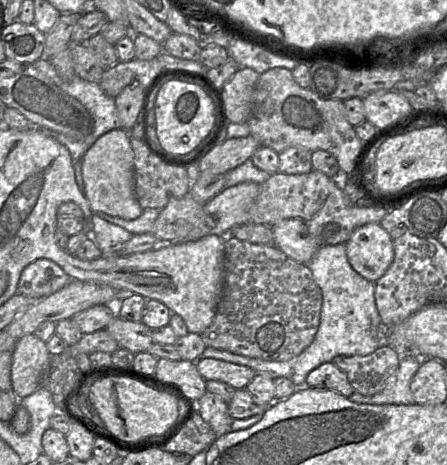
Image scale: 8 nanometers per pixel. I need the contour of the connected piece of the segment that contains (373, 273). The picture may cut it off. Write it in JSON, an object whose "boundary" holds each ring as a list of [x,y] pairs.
{"boundary":[[[368,223],[356,229],[345,243],[351,267],[375,283],[394,259],[393,239],[379,223]]]}

